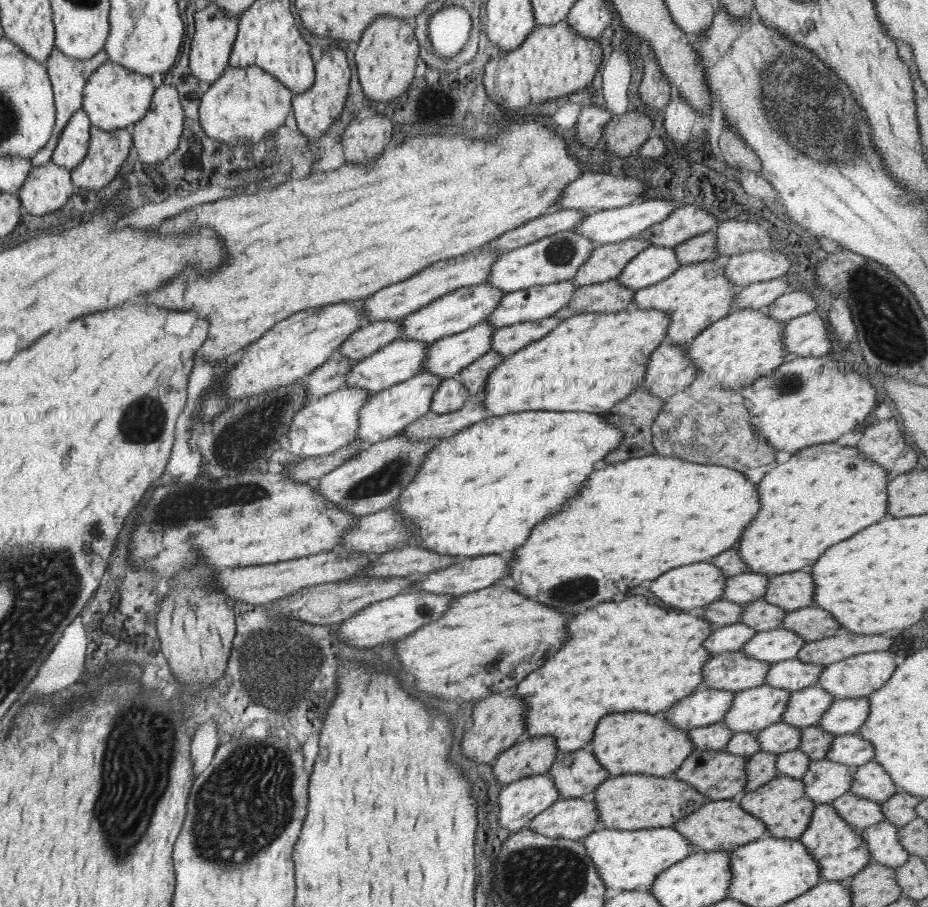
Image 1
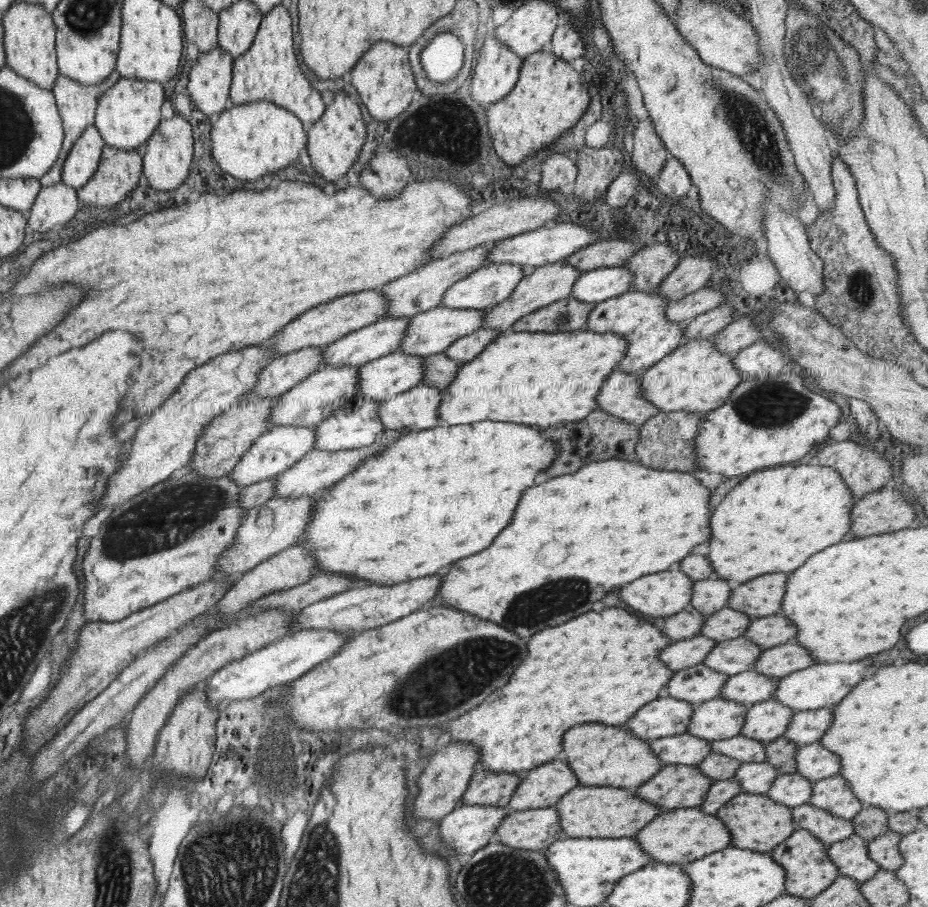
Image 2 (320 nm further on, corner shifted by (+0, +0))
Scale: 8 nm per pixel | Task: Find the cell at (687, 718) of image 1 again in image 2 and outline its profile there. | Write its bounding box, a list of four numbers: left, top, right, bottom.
[623,695,693,741]

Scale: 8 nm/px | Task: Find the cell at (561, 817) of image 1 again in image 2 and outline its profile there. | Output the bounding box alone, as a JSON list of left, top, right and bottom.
[494,806,565,851]

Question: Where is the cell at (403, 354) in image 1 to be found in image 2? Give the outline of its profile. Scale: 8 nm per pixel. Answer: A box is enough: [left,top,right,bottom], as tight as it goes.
[268,366,359,427]

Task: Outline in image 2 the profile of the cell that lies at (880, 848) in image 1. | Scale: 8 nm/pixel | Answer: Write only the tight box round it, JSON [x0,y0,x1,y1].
[826,833,878,883]

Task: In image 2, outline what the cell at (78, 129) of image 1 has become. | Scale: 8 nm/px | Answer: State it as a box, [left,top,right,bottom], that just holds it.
[60,125,105,188]

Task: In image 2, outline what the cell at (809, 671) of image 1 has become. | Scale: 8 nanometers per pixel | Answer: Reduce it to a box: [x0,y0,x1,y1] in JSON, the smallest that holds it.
[719,670,779,706]

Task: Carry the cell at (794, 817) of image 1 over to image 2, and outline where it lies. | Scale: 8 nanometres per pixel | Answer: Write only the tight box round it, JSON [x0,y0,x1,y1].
[715,792,795,853]

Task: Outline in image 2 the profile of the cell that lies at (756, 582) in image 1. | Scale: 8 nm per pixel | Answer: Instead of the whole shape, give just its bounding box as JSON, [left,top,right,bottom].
[688,580,731,615]

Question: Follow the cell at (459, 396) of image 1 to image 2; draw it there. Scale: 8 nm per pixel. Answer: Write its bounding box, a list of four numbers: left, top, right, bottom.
[377,384,442,431]

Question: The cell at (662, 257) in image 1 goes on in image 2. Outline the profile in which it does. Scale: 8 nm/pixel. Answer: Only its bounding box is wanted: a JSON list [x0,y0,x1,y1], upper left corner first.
[570,267,630,303]

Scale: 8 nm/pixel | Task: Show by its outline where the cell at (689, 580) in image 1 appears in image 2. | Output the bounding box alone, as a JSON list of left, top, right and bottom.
[619,572,691,618]

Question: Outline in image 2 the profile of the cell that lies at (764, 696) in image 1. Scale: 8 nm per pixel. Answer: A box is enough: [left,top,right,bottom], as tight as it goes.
[686,697,748,741]

